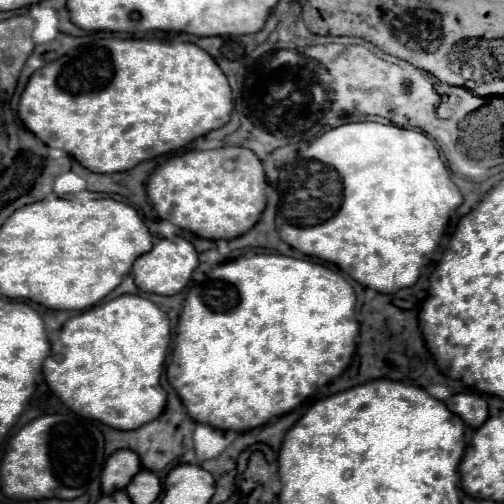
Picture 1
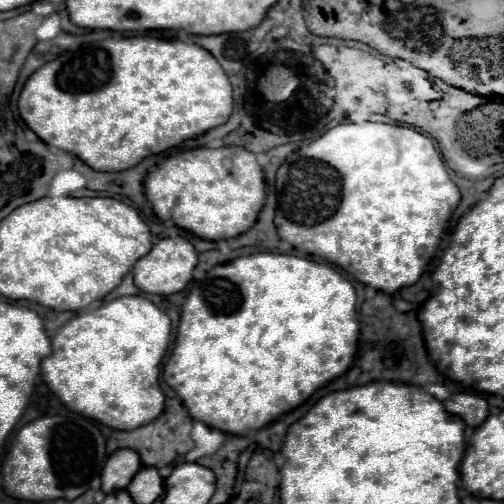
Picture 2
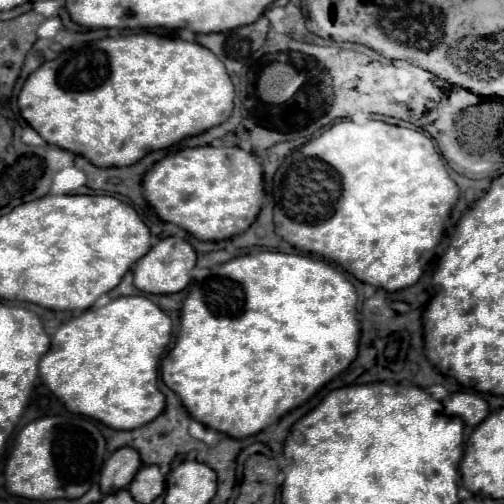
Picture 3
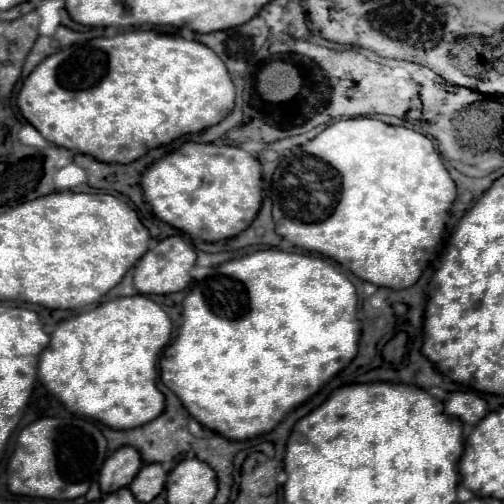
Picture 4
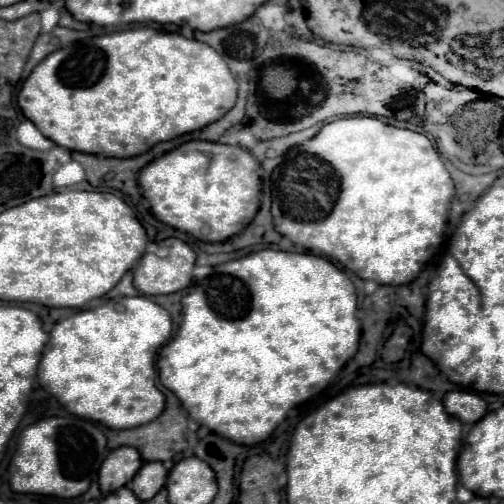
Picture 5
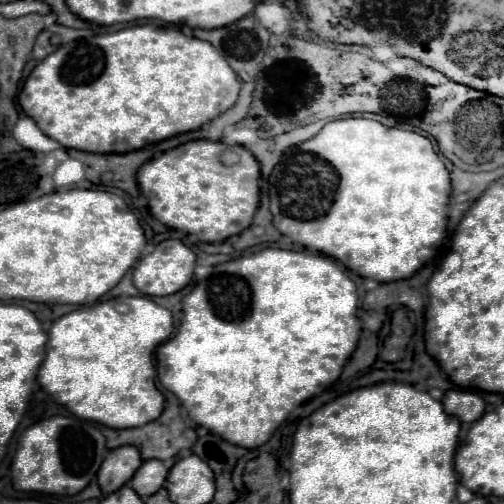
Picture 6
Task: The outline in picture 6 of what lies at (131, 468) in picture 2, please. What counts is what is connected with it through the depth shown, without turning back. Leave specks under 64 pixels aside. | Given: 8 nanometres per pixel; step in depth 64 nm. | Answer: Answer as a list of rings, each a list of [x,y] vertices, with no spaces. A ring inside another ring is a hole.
[[[120,446],[112,450],[98,472],[98,484],[104,494],[116,492],[116,488],[122,488],[140,468],[142,458],[140,452],[134,446]]]

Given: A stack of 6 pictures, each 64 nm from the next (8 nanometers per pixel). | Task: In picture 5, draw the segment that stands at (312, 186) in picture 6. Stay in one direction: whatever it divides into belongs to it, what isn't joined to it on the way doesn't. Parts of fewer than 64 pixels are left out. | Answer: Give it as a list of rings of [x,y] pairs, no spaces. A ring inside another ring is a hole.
[[[372,116],[326,124],[312,140],[292,148],[272,172],[274,228],[294,244],[338,260],[356,276],[386,286],[414,282],[422,268],[438,257],[446,242],[444,230],[452,198],[452,178],[432,142],[424,134],[388,126]]]

